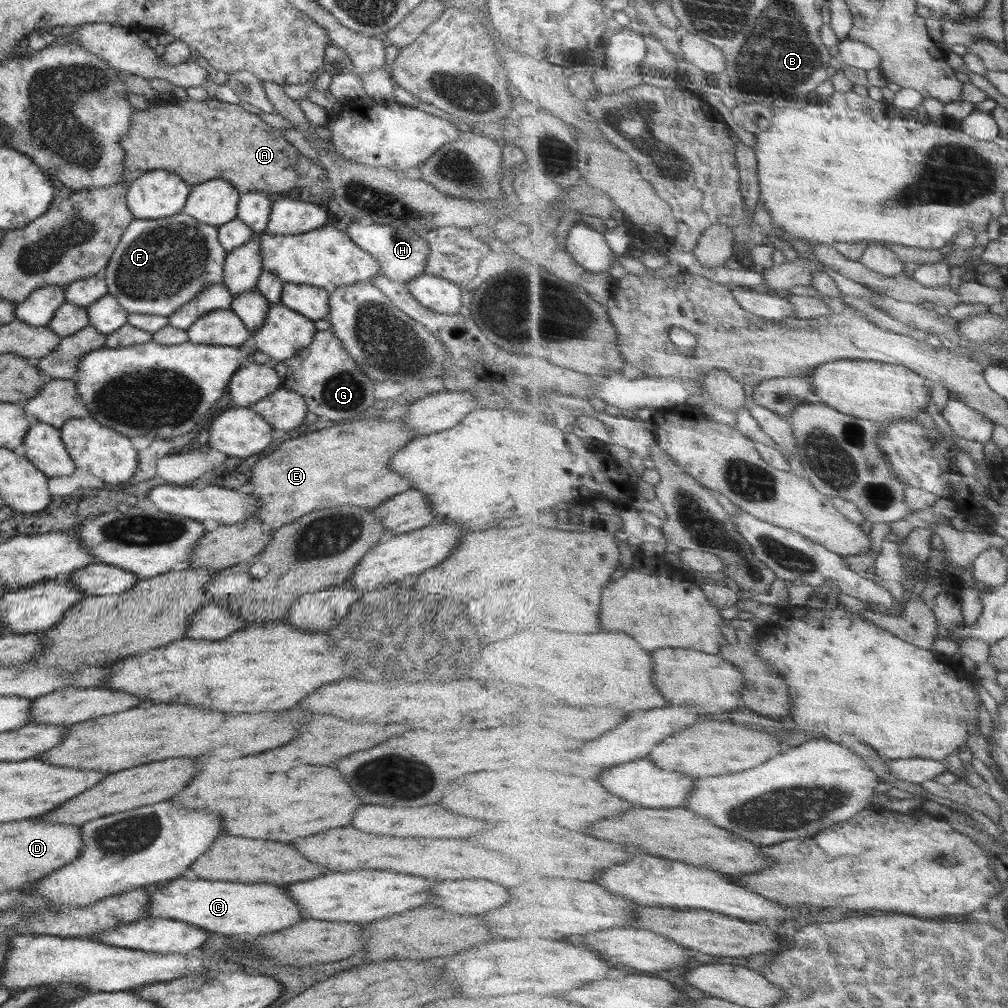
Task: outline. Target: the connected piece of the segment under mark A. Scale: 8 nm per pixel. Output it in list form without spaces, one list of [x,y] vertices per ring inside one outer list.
[[[191,98],[153,103],[146,110],[134,109],[128,131],[120,137],[124,150],[124,167],[134,170],[155,171],[164,169],[176,173],[184,182],[193,186],[210,179],[227,180],[241,193],[259,192],[288,194],[298,186],[296,159],[300,151],[284,137],[281,130],[265,124],[256,114],[250,114],[237,104],[228,104],[216,99]]]

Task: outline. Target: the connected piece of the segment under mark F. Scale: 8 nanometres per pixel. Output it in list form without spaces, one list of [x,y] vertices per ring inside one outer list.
[[[178,214],[154,220],[134,219],[124,230],[110,263],[103,269],[110,295],[130,314],[152,314],[169,317],[180,306],[190,302],[210,284],[222,284],[227,250],[218,240],[217,227],[202,224],[189,214]]]

